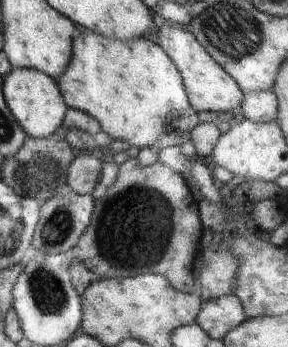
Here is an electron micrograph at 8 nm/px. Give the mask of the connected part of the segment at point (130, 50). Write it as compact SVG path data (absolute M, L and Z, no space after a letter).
M78 32L78 36L72 40L72 58L67 66L67 70L63 72L63 76L59 76L57 80L59 91L63 96L65 105L68 108L79 110L85 114L93 116L99 122L101 130L107 133L114 140L122 140L128 142L131 146L136 146L139 150L152 147L161 150L169 146L179 146L187 143L190 140L193 128L199 123L197 113L191 107L187 92L185 91L181 76L175 67L175 64L167 57L167 53L158 45L145 39L144 37L139 40L119 40L116 38L107 38L96 32Z

